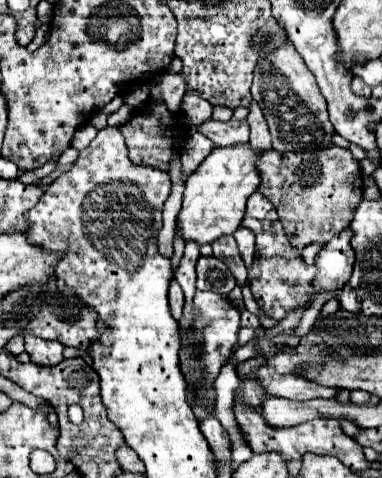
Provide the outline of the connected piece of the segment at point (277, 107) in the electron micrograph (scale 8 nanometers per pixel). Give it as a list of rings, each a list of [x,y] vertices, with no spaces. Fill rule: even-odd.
[[[290,41],[280,51],[272,51],[266,59],[260,59],[254,71],[252,97],[268,121],[274,151],[320,151],[332,145],[334,127],[328,119],[326,99],[320,95],[312,71],[308,71]]]

